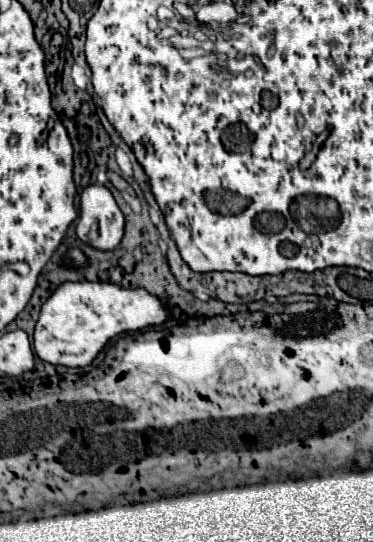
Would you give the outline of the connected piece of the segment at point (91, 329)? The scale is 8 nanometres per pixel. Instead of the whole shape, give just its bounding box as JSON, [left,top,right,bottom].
[34,281,168,367]

